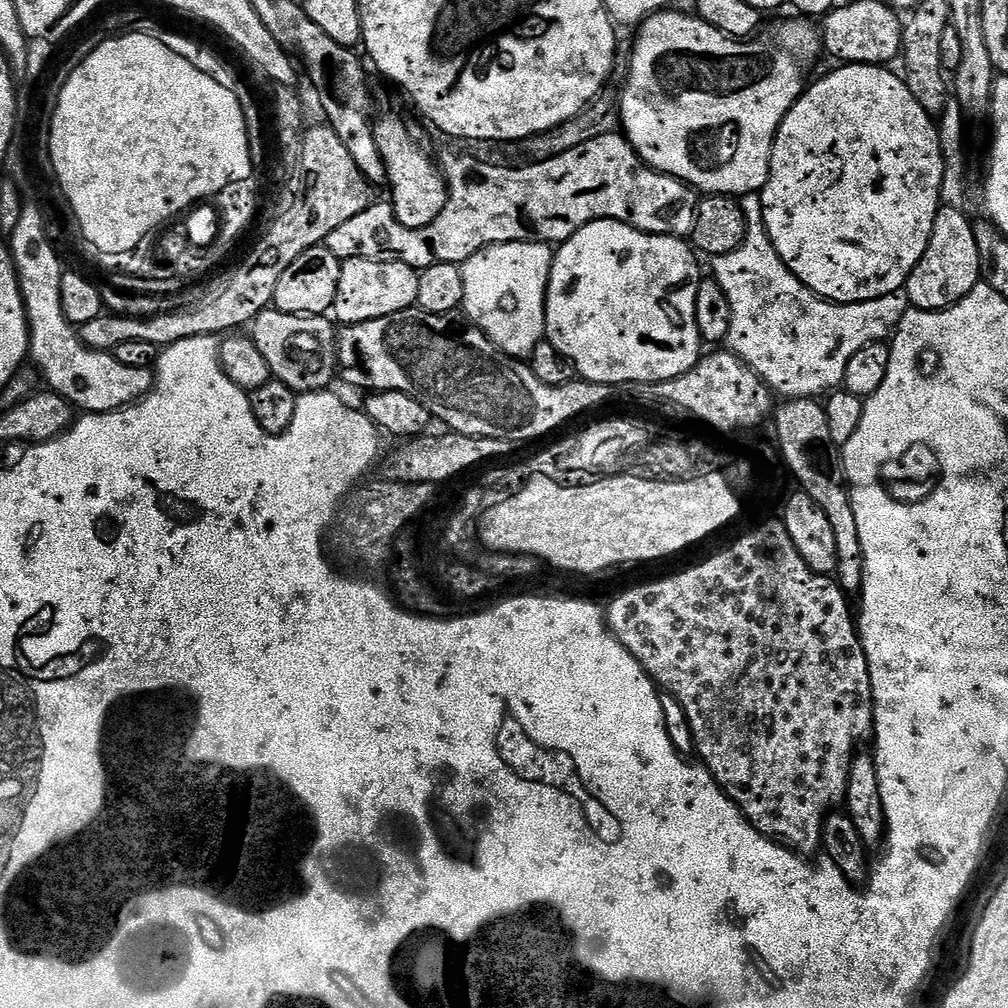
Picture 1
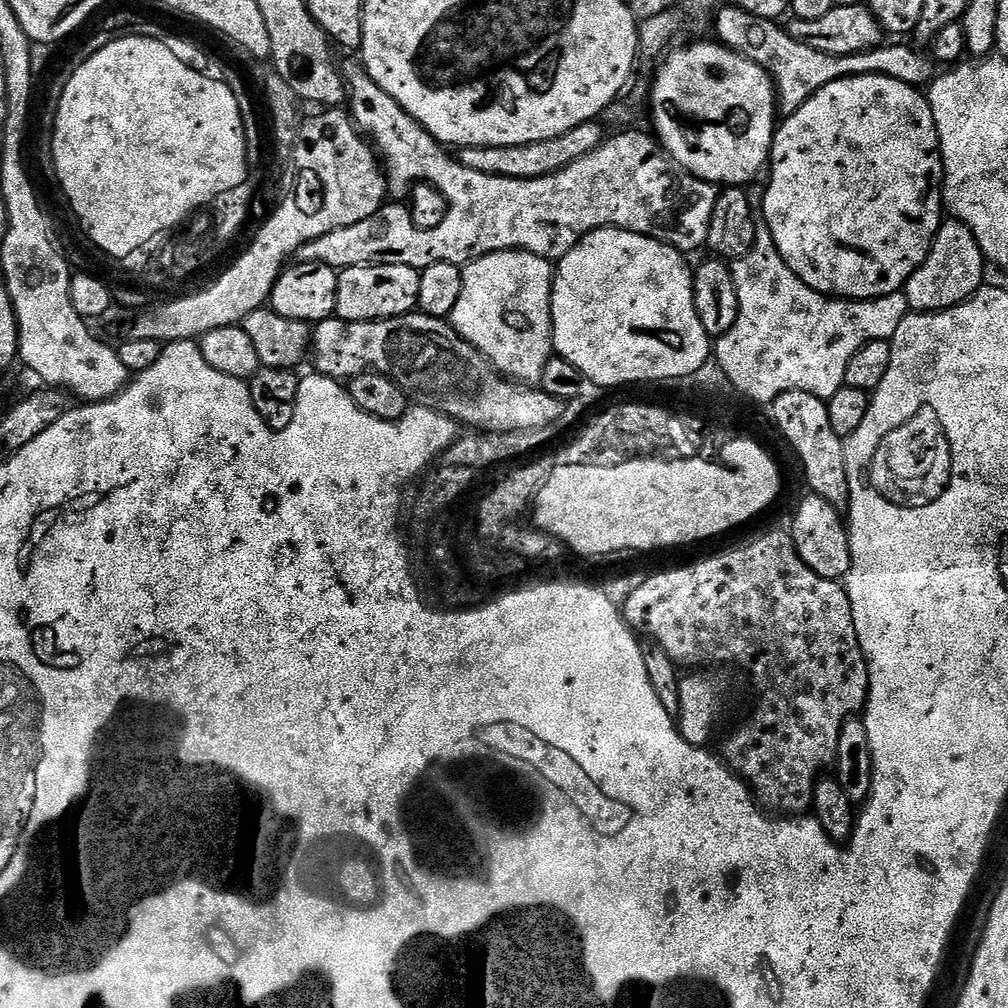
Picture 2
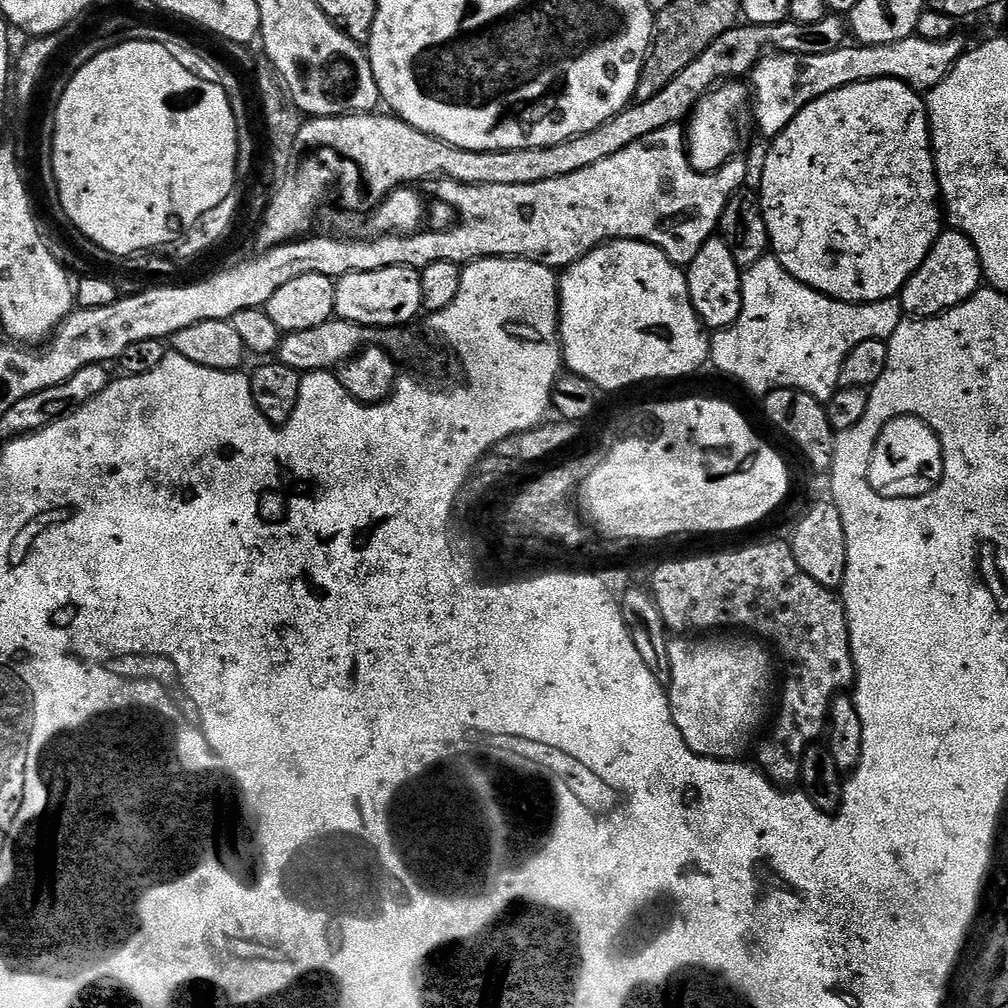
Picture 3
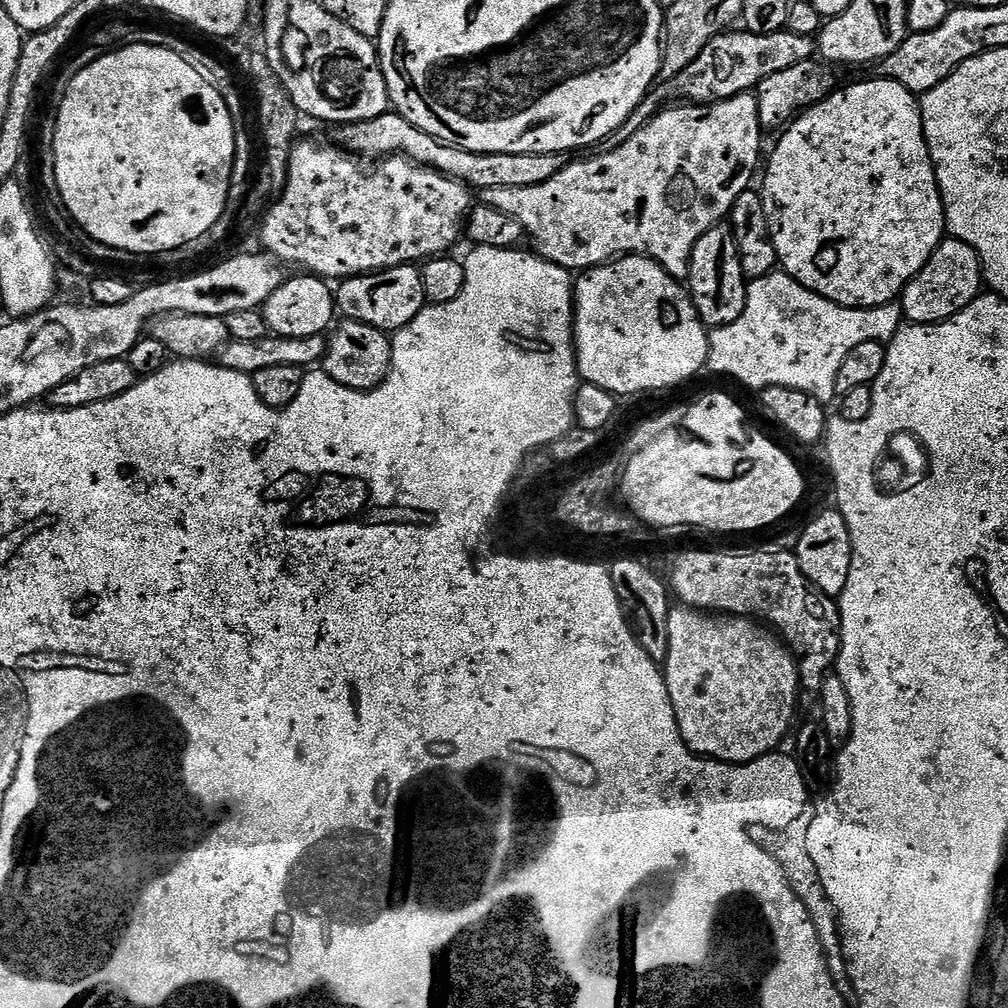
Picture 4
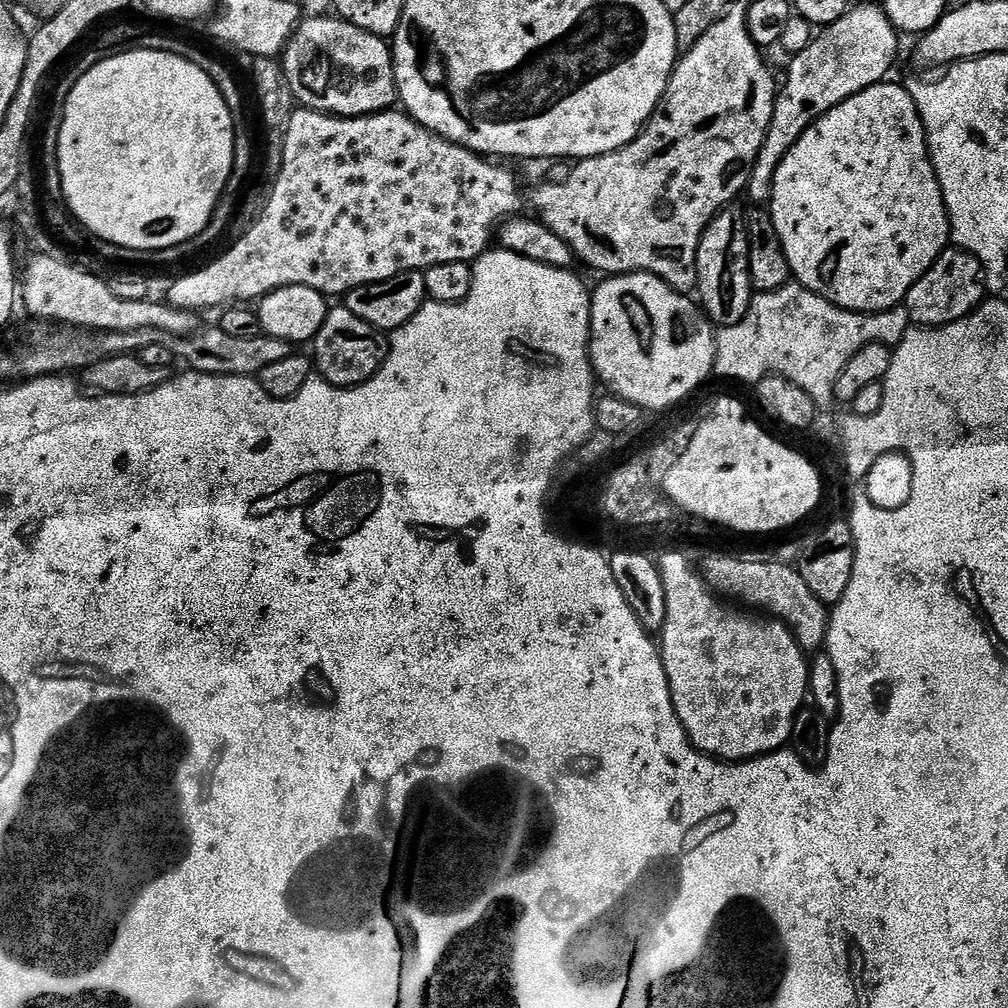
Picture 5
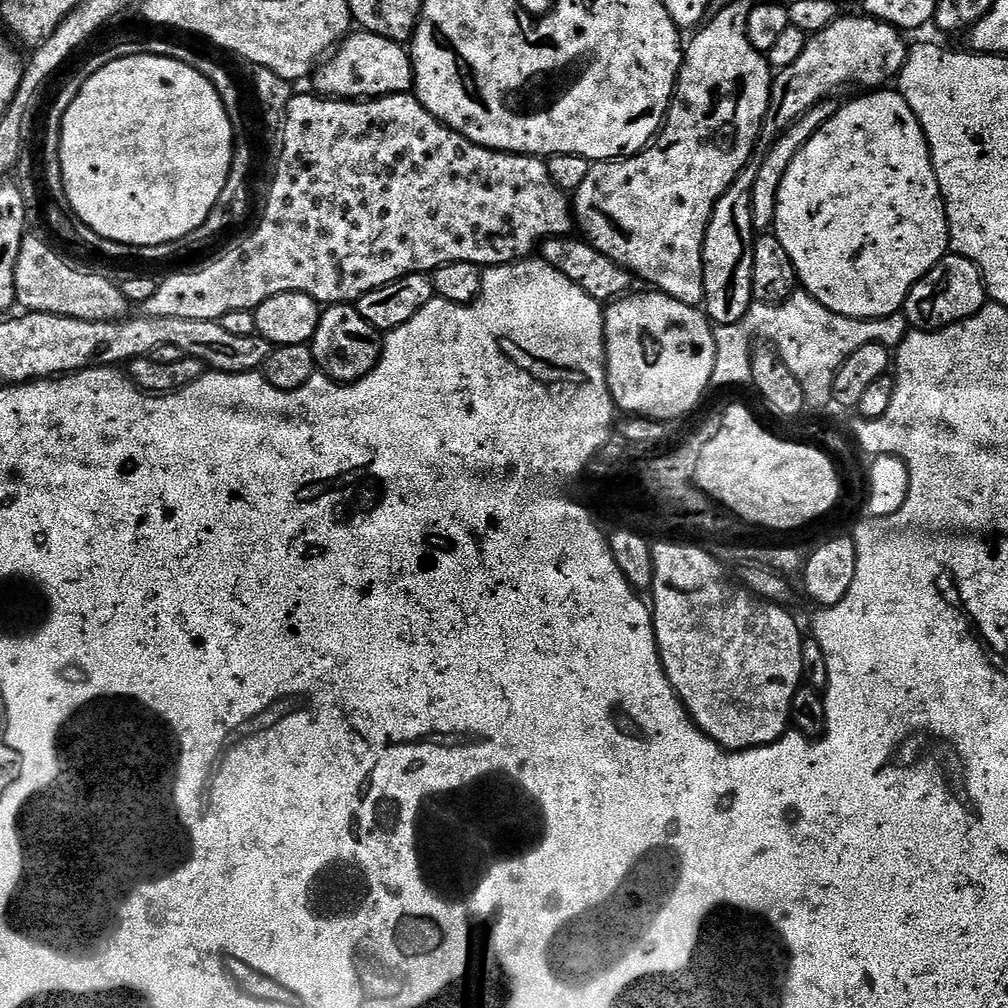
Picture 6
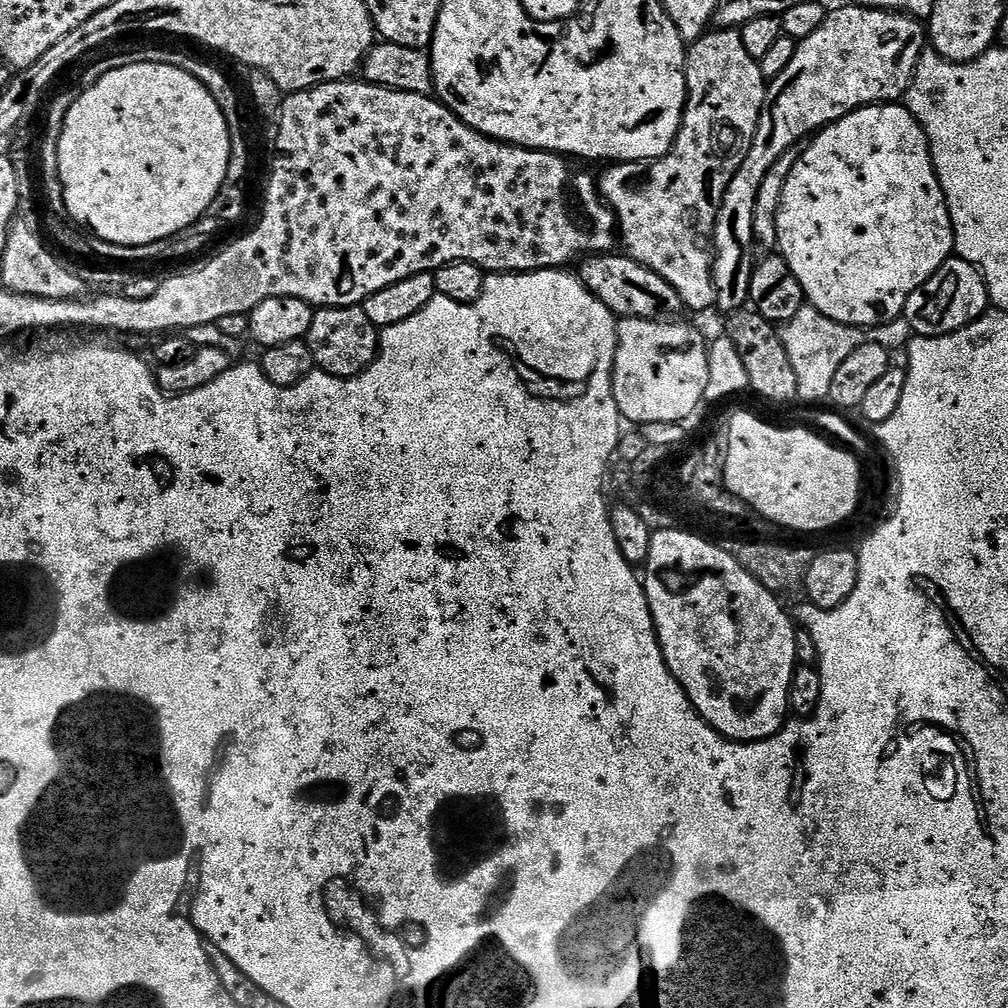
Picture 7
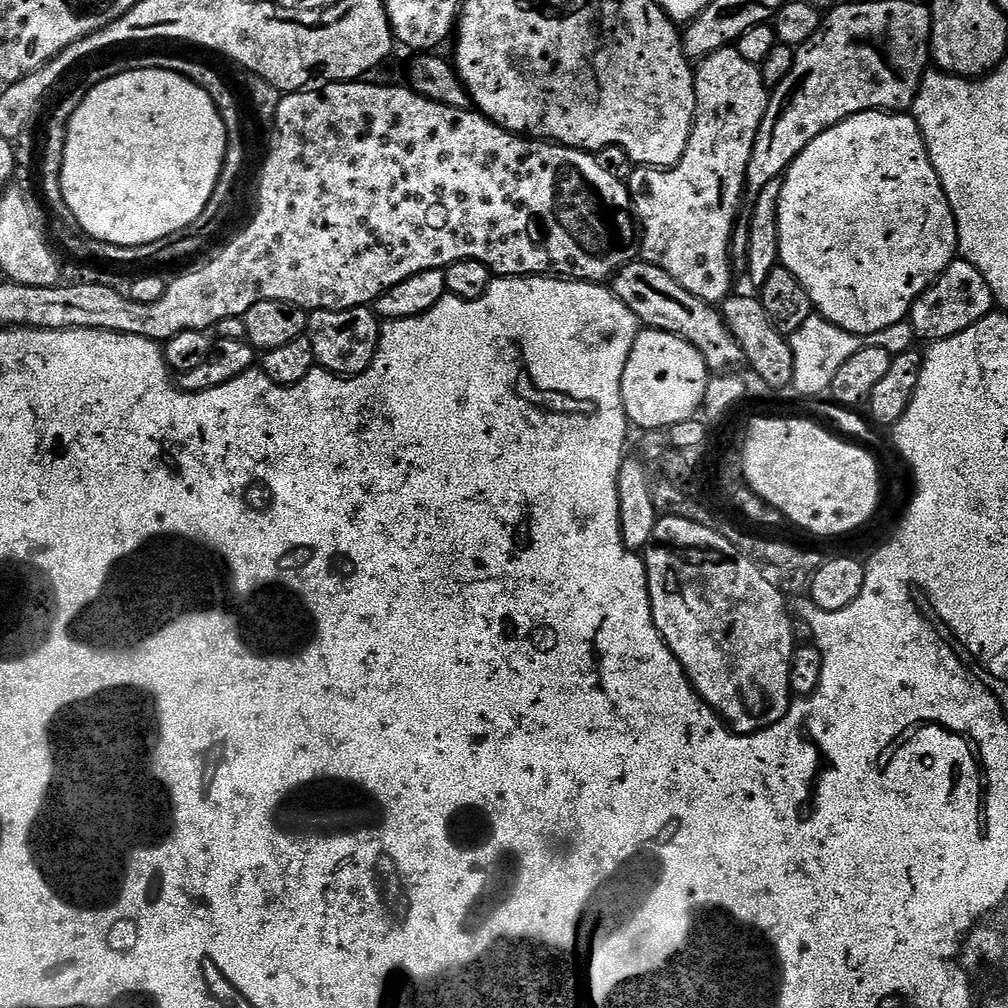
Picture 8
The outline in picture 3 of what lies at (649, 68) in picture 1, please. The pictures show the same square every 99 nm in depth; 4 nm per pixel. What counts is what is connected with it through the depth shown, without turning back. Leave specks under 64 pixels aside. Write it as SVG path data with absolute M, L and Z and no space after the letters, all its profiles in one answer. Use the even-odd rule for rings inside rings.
M724 82L707 92L692 110L690 123L686 128L686 143L688 146L688 159L698 172L716 172L722 165L728 163L737 155L736 147L740 144L740 128L736 123L744 116L744 111L750 108L750 92L743 88L740 82Z

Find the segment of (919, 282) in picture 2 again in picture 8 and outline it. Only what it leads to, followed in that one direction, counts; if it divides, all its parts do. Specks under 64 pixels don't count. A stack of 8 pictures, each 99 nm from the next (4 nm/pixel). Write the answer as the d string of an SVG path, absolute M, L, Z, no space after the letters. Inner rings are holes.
M957 258L953 260L941 276L930 285L924 293L912 304L910 323L917 337L924 342L945 340L966 326L974 326L993 311L994 301L990 286L986 286L986 278L973 266L969 260Z

